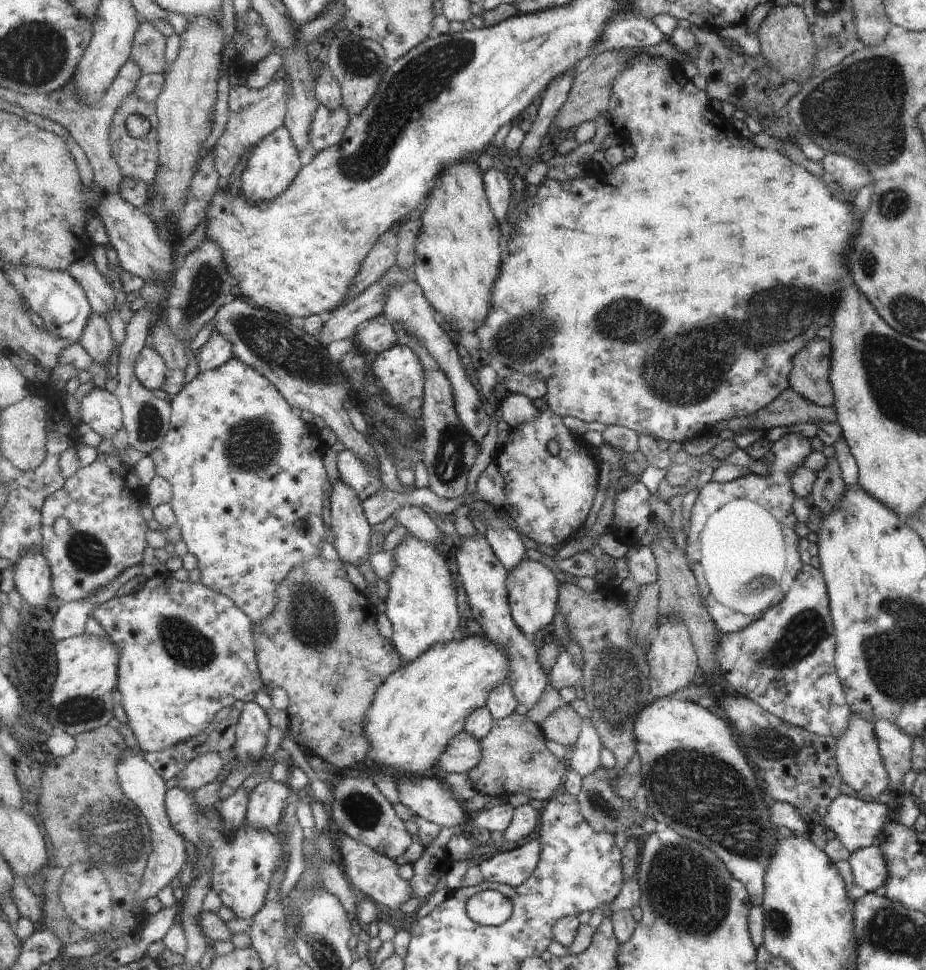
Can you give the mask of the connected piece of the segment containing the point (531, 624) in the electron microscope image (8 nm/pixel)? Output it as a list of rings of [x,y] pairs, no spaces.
[[[523,558],[523,562],[515,570],[508,572],[508,597],[509,604],[512,607],[513,620],[530,637],[537,632],[541,632],[543,628],[550,629],[551,622],[555,620],[561,585],[555,575],[538,560],[527,558]]]

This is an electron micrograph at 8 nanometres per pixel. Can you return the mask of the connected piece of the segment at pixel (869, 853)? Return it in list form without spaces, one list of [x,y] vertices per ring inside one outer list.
[[[875,845],[851,852],[846,861],[850,866],[853,885],[866,893],[881,888],[887,878],[889,870],[881,858],[881,850],[877,850]]]

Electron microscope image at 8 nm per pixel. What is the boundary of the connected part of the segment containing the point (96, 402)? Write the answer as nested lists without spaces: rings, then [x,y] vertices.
[[[94,386],[81,402],[82,420],[102,440],[113,440],[123,430],[124,411],[115,393]]]

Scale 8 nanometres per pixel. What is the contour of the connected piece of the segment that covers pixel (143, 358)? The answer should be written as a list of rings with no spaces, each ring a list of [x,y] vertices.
[[[150,343],[137,357],[135,376],[149,390],[157,390],[157,388],[161,389],[161,386],[165,384],[165,376],[167,376],[168,369],[163,356]]]

